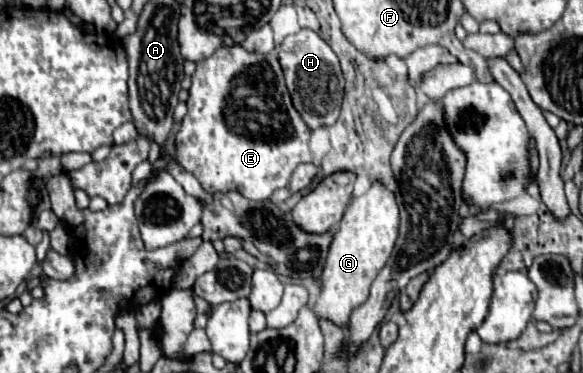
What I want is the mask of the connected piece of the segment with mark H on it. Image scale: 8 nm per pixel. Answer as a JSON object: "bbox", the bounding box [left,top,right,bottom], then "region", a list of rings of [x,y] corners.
{"bbox":[280,30,344,130],"region":[[[300,30],[298,34],[286,36],[286,40],[280,44],[280,66],[284,70],[284,78],[286,78],[286,86],[288,92],[292,96],[294,108],[298,110],[298,114],[302,116],[302,120],[306,122],[306,126],[310,130],[322,128],[322,126],[332,126],[340,114],[340,102],[344,96],[344,76],[340,72],[340,64],[336,54],[332,52],[332,48],[312,30]]]}

